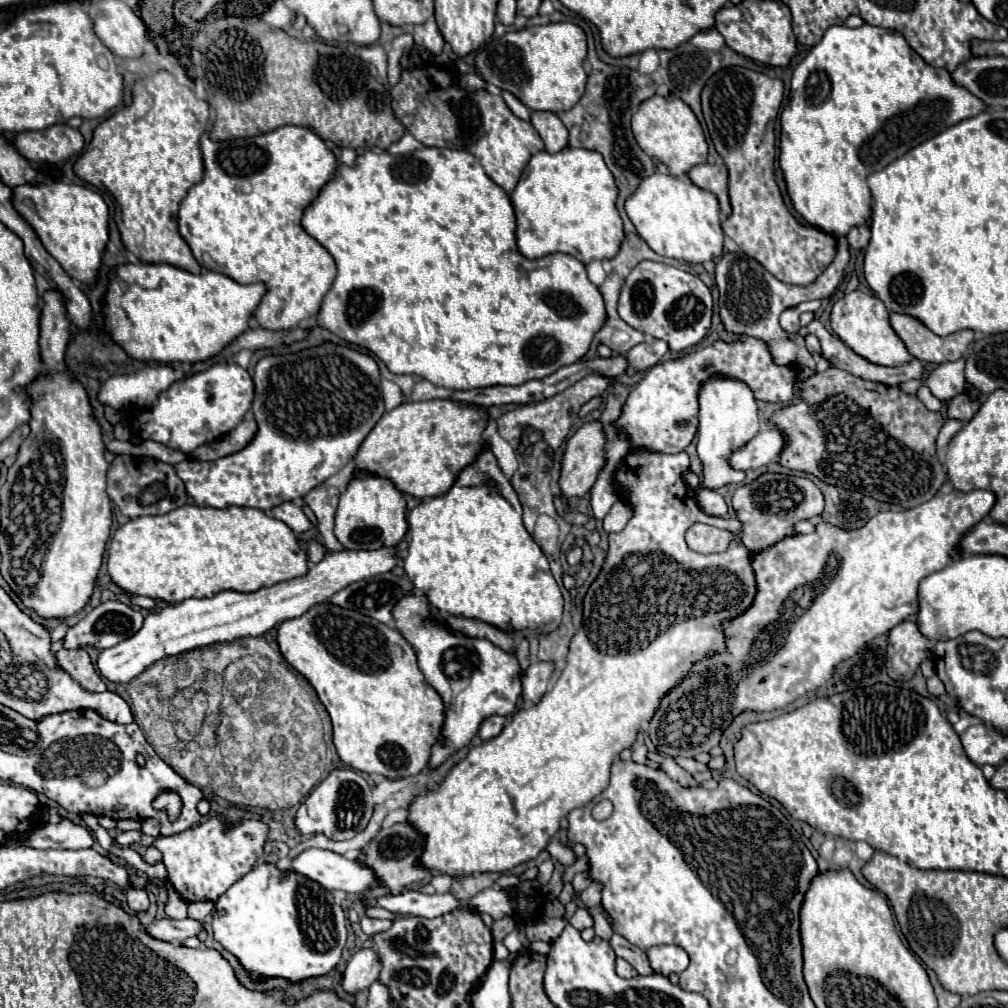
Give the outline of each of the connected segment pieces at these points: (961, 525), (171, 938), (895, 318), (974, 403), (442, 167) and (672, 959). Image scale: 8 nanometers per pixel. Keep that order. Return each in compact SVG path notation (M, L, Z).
M952 491L912 509L882 511L858 529L842 529L822 521L816 525L814 533L798 533L768 549L752 553L750 565L758 587L754 603L742 611L742 615L722 621L726 651L712 651L706 659L694 663L680 683L662 697L648 729L654 747L666 757L694 757L716 747L724 729L740 713L776 711L804 693L826 685L838 663L856 655L868 641L886 635L904 619L916 615L916 591L920 579L944 569L952 559L958 559L954 545L968 529L988 515L994 501L996 497L990 491Z
M160 919L160 921L154 921L150 923L146 929L144 929L150 937L154 939L162 939L162 941L168 941L168 943L182 943L186 937L192 937L192 935L198 935L202 931L200 923L194 921L194 919L182 919L182 921L174 921L174 919Z
M890 313L890 325L896 331L896 335L902 339L902 343L906 345L912 357L934 365L946 361L958 361L974 339L974 333L970 329L956 331L946 337L938 337L928 327L924 327L918 319L900 313Z
M960 393L948 401L946 415L948 419L958 419L962 423L968 423L978 409L980 409L980 399L972 399L968 393Z
M420 147L408 155L390 155L388 151L366 151L356 157L354 165L342 163L336 167L334 175L322 185L318 197L304 209L302 227L334 257L338 267L336 279L322 299L320 311L316 315L316 325L332 331L342 341L362 347L364 351L376 355L396 375L418 375L446 389L522 385L530 379L542 379L546 375L552 375L556 369L582 359L592 343L594 333L604 325L606 319L604 299L598 287L588 281L586 267L578 259L564 253L552 253L542 259L526 259L518 253L514 235L516 217L510 197L484 173L480 161L468 151L436 147Z
M656 945L650 947L646 955L650 959L650 967L654 969L654 973L662 973L662 975L682 973L690 963L686 951L678 945Z

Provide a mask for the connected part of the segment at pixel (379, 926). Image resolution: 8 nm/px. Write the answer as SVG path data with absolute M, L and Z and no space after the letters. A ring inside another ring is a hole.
M364 917L364 919L360 921L360 925L362 925L362 931L364 931L366 935L372 935L372 933L378 933L378 931L386 931L386 929L392 925L392 921L390 921L390 919Z

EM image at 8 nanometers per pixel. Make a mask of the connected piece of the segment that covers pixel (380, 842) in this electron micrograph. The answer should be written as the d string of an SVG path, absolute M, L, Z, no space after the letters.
M398 823L388 829L380 829L376 833L376 837L364 847L362 863L366 863L366 867L370 867L374 871L374 875L378 875L378 879L382 879L382 885L392 895L398 895L402 891L420 889L430 883L430 879L432 879L430 871L426 871L418 865L420 853L422 853L422 837L408 823Z

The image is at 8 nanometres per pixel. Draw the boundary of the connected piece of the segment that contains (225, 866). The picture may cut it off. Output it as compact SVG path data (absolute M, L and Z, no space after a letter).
M210 817L192 829L154 841L154 847L158 847L164 857L168 877L184 901L216 901L242 879L262 855L268 833L268 827L262 821L244 821L228 831L226 829L228 825L222 817Z

